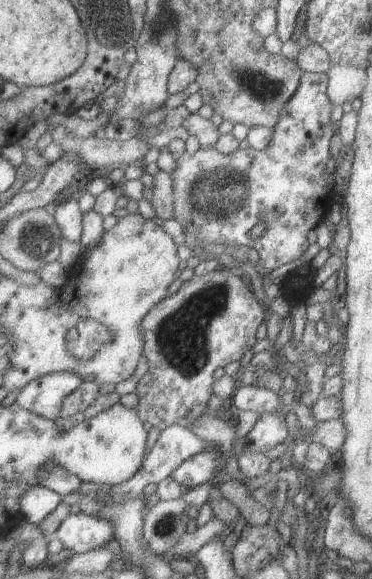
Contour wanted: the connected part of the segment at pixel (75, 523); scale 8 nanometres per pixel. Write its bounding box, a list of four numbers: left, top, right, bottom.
[52,511,115,554]

